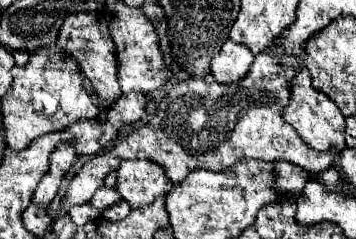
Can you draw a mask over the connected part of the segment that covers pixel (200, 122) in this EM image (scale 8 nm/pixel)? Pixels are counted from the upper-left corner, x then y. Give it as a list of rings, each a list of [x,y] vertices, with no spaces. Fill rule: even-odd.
[[[267,48],[255,56],[247,76],[233,84],[219,84],[211,74],[177,82],[161,100],[153,120],[131,134],[123,136],[111,150],[91,156],[81,170],[71,178],[69,190],[61,200],[61,212],[89,202],[97,188],[105,184],[105,176],[117,170],[123,160],[147,158],[165,166],[173,184],[187,178],[195,168],[221,172],[237,160],[287,160],[309,172],[327,170],[335,154],[307,150],[307,144],[291,124],[283,120],[283,110],[289,106],[289,86],[297,76],[297,68],[277,60],[275,50]]]

